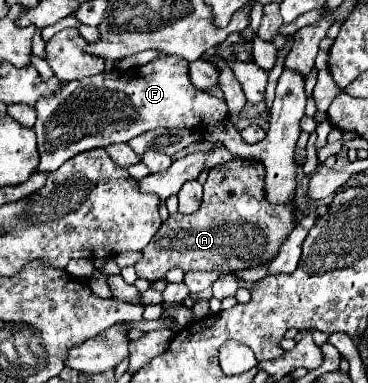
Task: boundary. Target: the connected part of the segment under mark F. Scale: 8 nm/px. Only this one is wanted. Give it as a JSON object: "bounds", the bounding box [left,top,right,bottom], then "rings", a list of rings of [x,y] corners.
{"bounds":[34,55,228,171],"rings":[[[158,55],[148,65],[128,69],[128,71],[110,71],[94,77],[86,77],[80,81],[64,83],[62,91],[50,97],[44,97],[36,103],[36,125],[34,131],[38,135],[38,151],[40,151],[40,165],[38,171],[54,171],[74,155],[82,151],[90,151],[96,147],[106,147],[110,143],[128,143],[132,137],[142,135],[156,127],[186,127],[192,131],[206,131],[210,123],[220,123],[228,117],[228,107],[224,99],[214,99],[206,91],[196,89],[190,83],[188,75],[190,61],[178,59],[172,55]]]}

